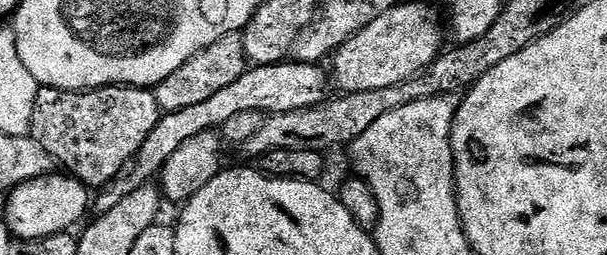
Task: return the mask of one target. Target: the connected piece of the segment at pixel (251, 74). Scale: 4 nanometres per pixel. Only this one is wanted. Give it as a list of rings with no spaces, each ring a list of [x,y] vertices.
[[[294,61],[264,67],[251,65],[245,73],[241,73],[241,77],[237,77],[237,81],[233,81],[233,85],[213,93],[213,97],[206,101],[200,101],[198,105],[189,105],[189,109],[177,109],[160,114],[157,129],[153,129],[149,137],[145,137],[145,145],[141,145],[141,149],[128,161],[127,168],[112,183],[98,188],[93,199],[94,214],[101,216],[109,213],[109,209],[114,209],[120,201],[125,201],[129,193],[137,193],[137,189],[148,186],[154,180],[151,178],[154,175],[156,178],[162,172],[165,161],[169,161],[169,157],[173,157],[173,153],[177,153],[177,149],[181,149],[185,141],[193,141],[193,137],[206,131],[221,129],[229,121],[229,117],[234,117],[237,113],[260,111],[264,116],[269,116],[278,112],[315,107],[324,102],[328,96],[326,93],[329,77],[328,74],[326,77],[323,69],[318,64]]]

